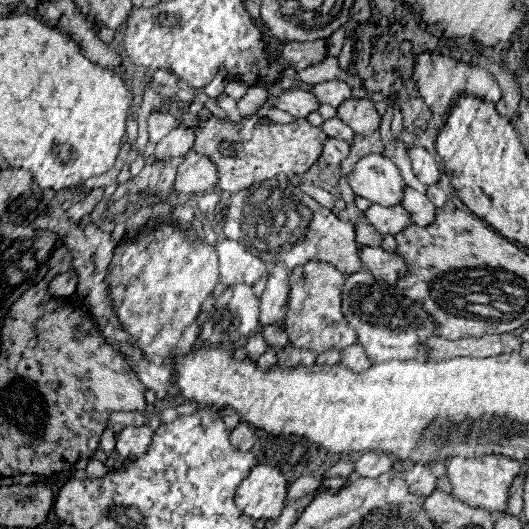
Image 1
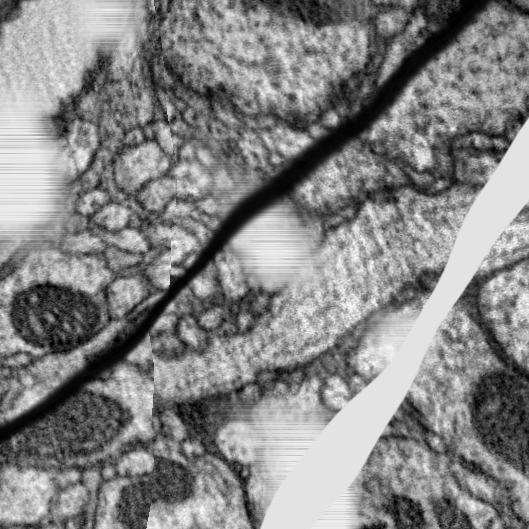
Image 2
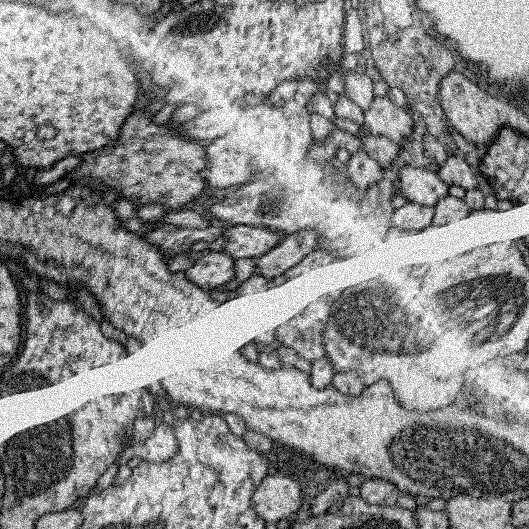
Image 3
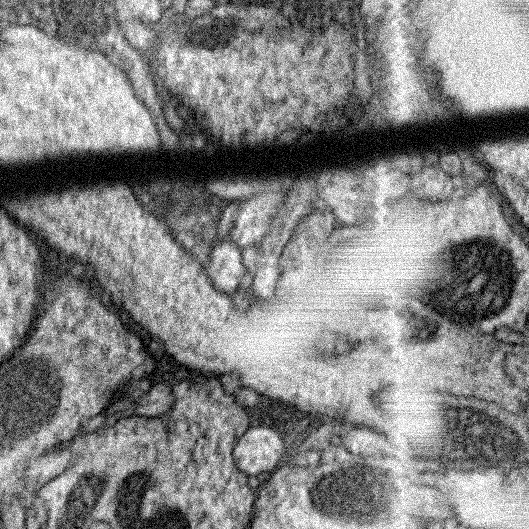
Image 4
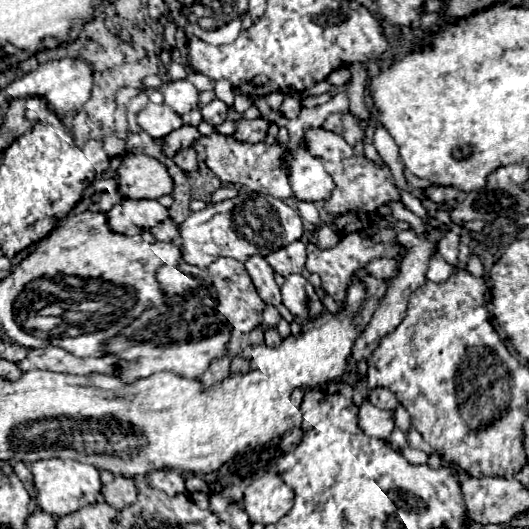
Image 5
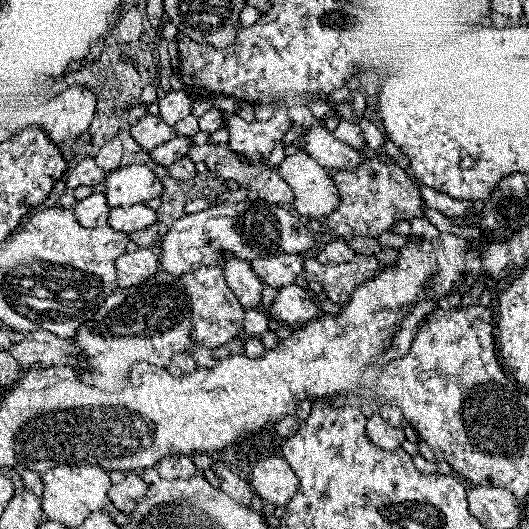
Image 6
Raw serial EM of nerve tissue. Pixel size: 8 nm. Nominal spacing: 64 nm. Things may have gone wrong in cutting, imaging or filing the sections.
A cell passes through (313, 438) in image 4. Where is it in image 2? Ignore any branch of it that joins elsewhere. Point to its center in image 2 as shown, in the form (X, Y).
(173, 428)

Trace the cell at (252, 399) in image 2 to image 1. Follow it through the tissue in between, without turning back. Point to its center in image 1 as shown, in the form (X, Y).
(242, 437)

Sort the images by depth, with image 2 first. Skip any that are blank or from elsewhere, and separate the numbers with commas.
2, 4, 3, 6, 5, 1

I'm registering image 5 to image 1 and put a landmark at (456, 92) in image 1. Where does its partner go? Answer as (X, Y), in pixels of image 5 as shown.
(54, 84)

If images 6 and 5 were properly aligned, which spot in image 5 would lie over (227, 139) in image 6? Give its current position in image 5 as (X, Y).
(225, 136)

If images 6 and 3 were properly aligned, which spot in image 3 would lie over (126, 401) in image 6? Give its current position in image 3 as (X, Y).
(410, 422)

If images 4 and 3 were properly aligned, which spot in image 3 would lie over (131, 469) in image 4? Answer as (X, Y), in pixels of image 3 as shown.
(147, 518)

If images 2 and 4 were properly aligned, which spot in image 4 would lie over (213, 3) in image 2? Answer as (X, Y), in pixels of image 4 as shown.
(307, 39)

